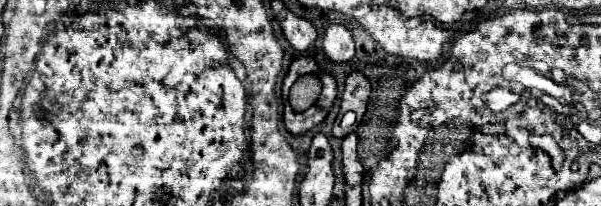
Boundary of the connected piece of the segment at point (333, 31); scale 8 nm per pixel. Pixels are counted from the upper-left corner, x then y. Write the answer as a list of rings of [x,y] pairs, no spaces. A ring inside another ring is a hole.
[[[331,24],[323,36],[323,50],[333,62],[349,62],[355,54],[351,30],[345,24]]]

